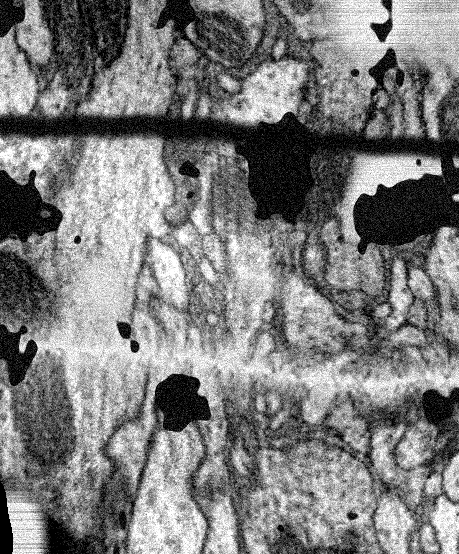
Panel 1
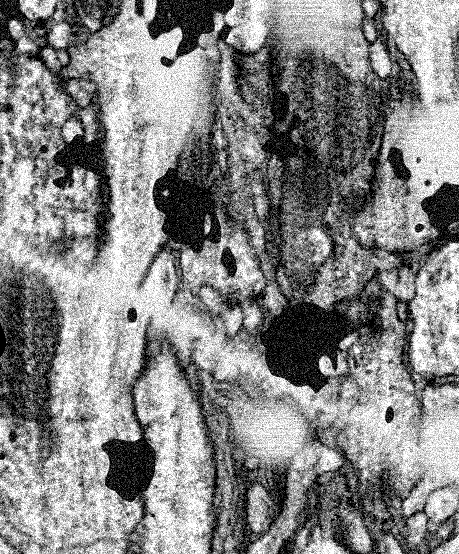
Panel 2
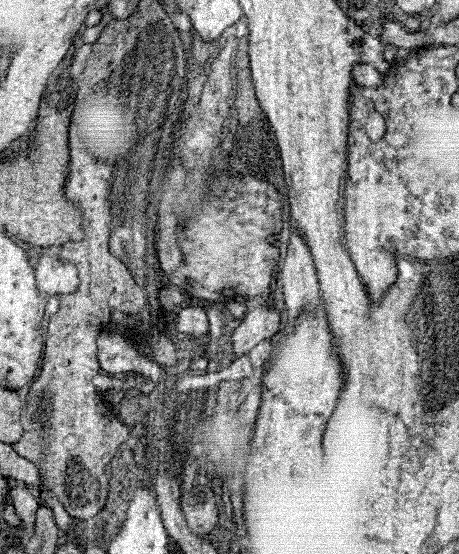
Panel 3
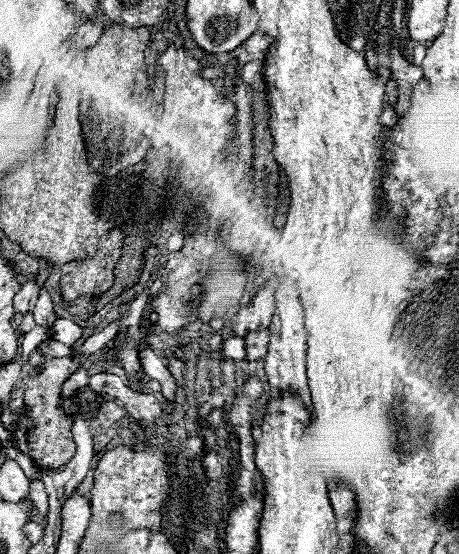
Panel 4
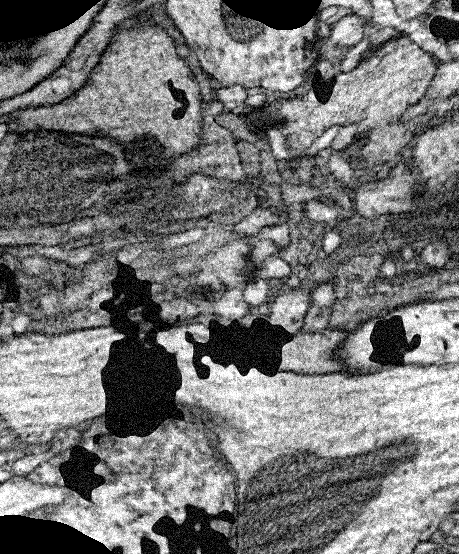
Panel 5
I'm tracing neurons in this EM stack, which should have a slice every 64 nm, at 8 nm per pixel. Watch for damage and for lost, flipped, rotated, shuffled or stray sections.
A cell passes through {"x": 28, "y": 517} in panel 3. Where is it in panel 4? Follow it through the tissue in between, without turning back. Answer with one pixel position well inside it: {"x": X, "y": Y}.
{"x": 11, "y": 486}

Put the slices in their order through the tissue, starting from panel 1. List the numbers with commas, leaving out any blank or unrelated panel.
1, 4, 5, 2, 3

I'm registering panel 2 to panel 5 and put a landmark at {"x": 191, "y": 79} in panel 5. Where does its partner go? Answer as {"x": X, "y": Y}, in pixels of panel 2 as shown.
{"x": 418, "y": 243}

